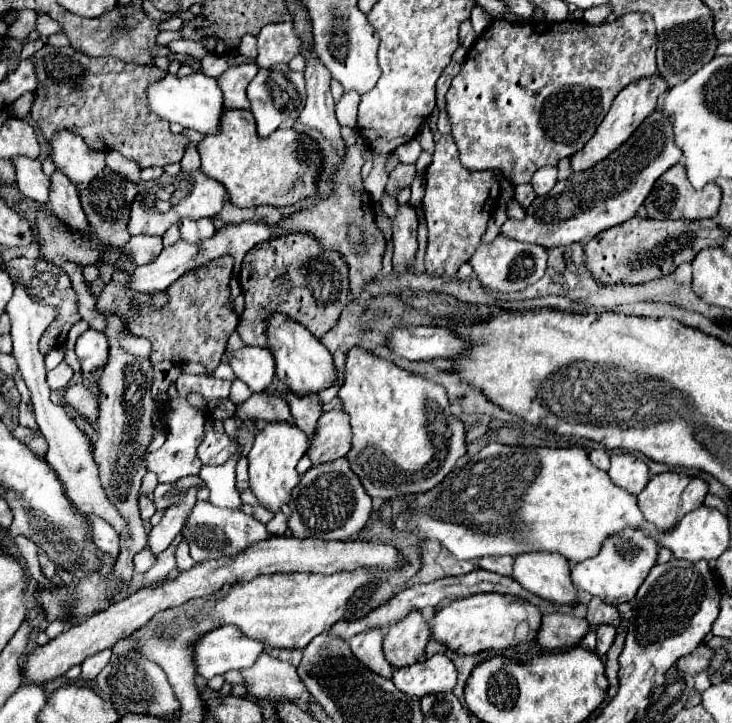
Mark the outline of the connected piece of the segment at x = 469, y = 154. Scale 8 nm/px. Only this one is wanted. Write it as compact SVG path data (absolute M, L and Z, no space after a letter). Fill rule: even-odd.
M632 12L616 18L614 22L606 22L602 26L590 26L582 20L566 20L566 22L506 22L506 20L494 20L488 24L484 34L474 42L474 46L466 54L466 62L462 64L458 76L452 80L452 86L446 94L446 110L452 120L452 136L460 150L460 160L468 170L500 170L508 182L524 184L530 182L532 174L542 166L556 166L562 158L570 158L582 146L588 142L588 138L596 132L598 124L604 120L604 116L610 110L610 104L614 96L626 88L630 82L636 82L640 78L650 78L656 74L656 26L650 14L644 12Z

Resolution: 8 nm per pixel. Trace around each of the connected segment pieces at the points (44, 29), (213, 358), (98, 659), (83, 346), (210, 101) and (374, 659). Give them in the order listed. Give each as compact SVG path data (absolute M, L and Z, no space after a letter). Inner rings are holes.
M40 14L40 18L38 18L38 26L36 26L36 30L42 34L42 36L52 36L52 34L58 34L58 32L62 32L62 28L50 18L50 16L44 16L44 14Z
M222 256L208 266L196 268L190 274L178 278L172 286L166 288L168 304L164 308L154 308L150 302L150 294L134 294L134 290L126 290L126 278L130 278L124 270L114 270L112 280L104 286L98 310L114 312L126 324L132 335L147 338L152 344L150 360L153 364L171 361L177 364L200 362L208 372L212 372L226 350L228 336L236 328L236 312L230 306L230 274L234 268L232 256Z
M102 650L102 652L86 658L86 660L82 662L82 678L84 678L84 680L94 680L94 678L100 674L100 670L108 664L110 654L112 654L110 650Z
M86 330L76 342L76 354L82 362L82 372L94 372L108 362L108 340L98 330Z
M194 72L184 78L168 74L164 80L154 82L154 86L150 86L148 106L160 118L166 118L168 122L182 124L184 128L196 130L206 136L206 134L216 134L216 130L220 130L220 118L224 112L224 98L222 98L222 90L218 88L216 78L204 76L202 72Z
M374 628L374 630L366 630L364 634L358 634L354 638L348 640L352 654L366 666L370 668L374 674L388 678L392 674L392 666L386 662L384 652L382 652L382 640L384 640L384 630L382 628Z

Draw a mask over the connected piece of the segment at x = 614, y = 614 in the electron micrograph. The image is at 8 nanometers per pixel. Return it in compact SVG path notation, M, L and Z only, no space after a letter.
M592 598L588 602L588 616L586 620L590 622L590 626L598 628L602 624L610 624L614 628L620 628L620 612L616 606L602 602L600 598Z

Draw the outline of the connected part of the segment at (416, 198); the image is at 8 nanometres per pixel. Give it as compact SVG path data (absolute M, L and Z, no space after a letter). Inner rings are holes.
M416 176L416 178L414 178L414 182L410 184L410 188L412 188L410 204L412 204L414 208L420 208L422 198L424 198L424 178L422 178L422 176Z

